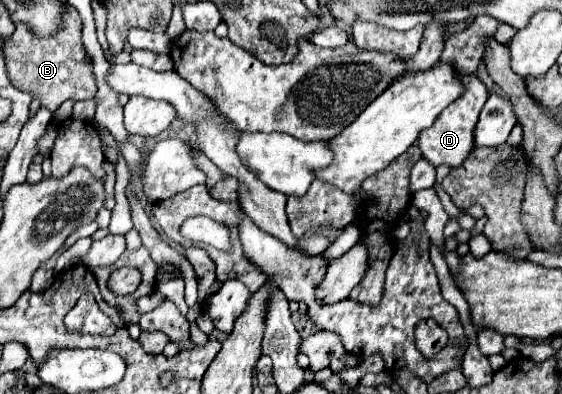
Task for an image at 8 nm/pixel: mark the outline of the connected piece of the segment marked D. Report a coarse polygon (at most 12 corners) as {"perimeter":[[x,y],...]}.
{"perimeter":[[464,75],[464,93],[428,131],[422,157],[458,167],[472,151],[488,89]]}

